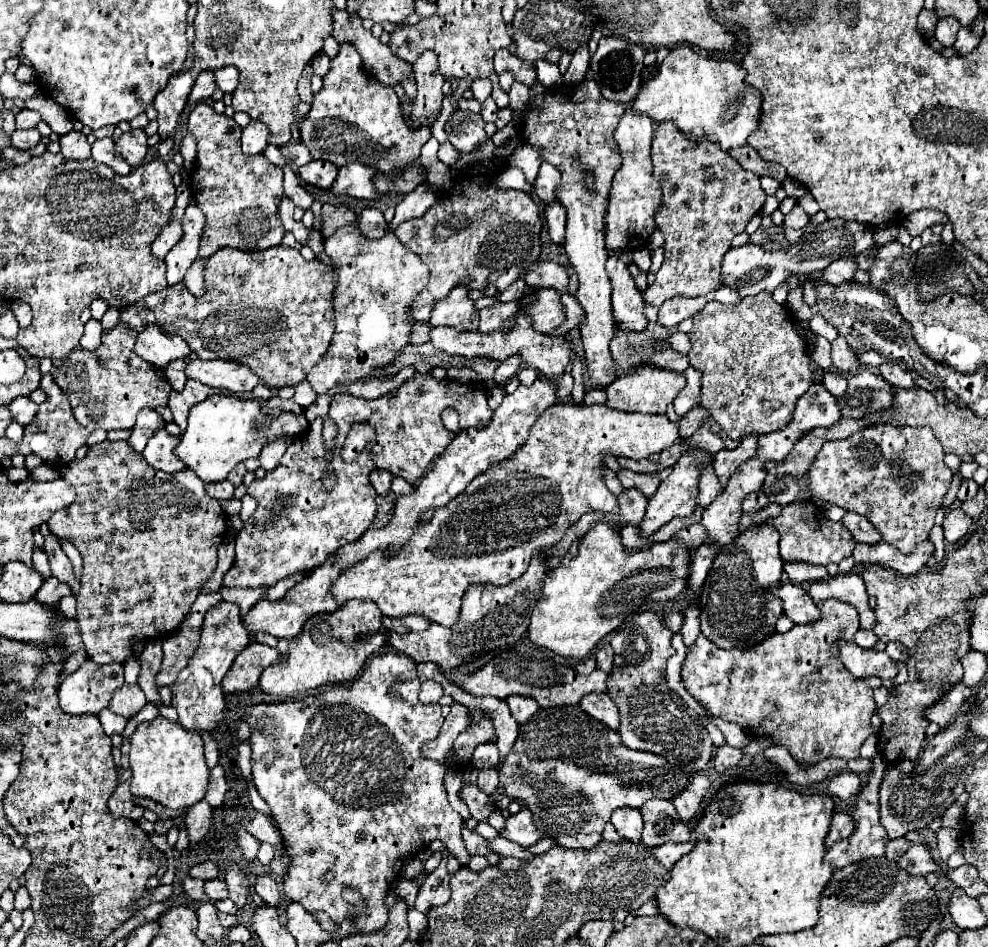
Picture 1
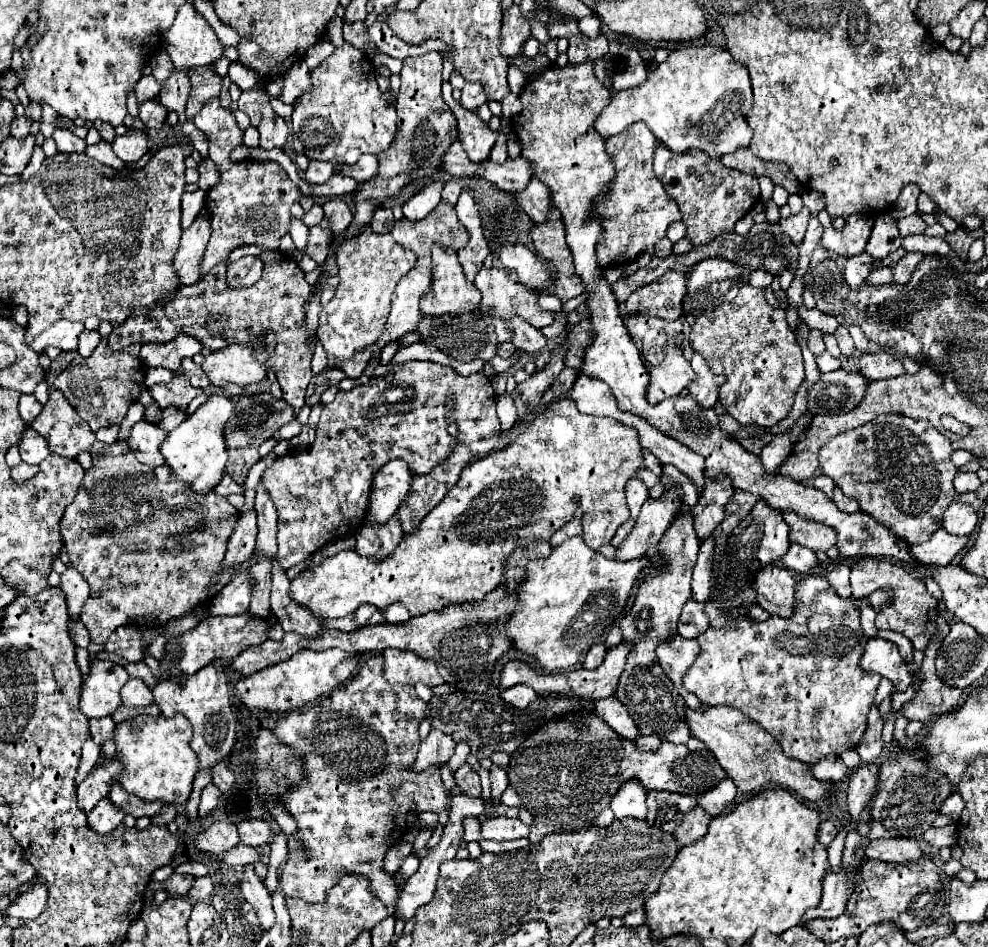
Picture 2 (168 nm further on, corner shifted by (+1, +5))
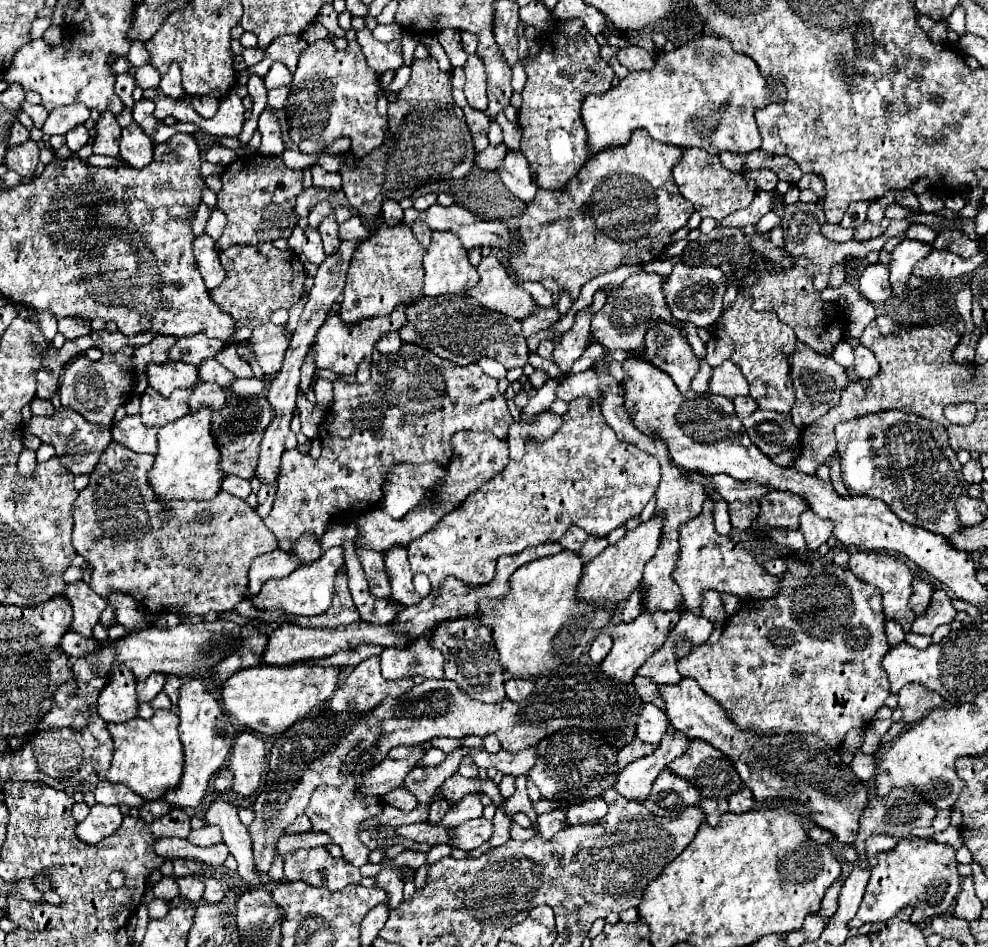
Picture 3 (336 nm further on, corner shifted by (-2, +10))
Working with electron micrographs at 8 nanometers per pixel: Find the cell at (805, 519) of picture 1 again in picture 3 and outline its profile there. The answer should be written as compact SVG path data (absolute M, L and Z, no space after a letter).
M806 510L800 516L800 530L806 538L806 546L808 550L816 550L820 544L824 544L834 530L832 520L824 520L820 516L816 516L812 510Z

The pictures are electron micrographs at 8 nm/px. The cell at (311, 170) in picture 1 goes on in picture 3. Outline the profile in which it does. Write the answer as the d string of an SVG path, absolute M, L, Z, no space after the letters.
M312 166L312 176L314 176L314 186L320 190L328 190L328 192L342 190L342 178L338 172L326 172L320 166Z

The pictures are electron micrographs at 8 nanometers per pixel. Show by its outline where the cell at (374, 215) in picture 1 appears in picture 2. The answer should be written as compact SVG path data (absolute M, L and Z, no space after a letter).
M379 207L373 213L373 219L371 219L369 227L371 227L373 233L389 233L391 227L393 227L393 213L391 213L391 209Z

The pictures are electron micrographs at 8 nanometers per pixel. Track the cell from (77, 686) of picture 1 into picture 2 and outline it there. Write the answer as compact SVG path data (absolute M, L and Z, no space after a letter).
M93 661L89 675L83 677L79 687L79 709L89 719L111 715L119 705L119 691L129 679L127 671L113 661Z

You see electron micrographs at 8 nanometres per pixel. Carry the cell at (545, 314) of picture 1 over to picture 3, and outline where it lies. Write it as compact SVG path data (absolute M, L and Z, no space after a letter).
M494 254L482 258L476 270L480 274L480 282L468 290L468 296L480 300L486 308L518 320L524 320L528 314L538 310L532 296L522 290L514 278L510 278Z

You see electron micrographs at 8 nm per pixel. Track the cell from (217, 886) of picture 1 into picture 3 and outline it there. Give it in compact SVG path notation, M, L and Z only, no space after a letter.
M182 876L176 878L176 884L180 888L180 896L192 904L198 904L202 900L202 890L204 890L204 882L200 876Z

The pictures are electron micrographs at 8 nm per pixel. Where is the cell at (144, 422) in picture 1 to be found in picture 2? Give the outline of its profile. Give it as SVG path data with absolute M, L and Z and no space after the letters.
M167 407L167 409L161 409L161 419L159 419L159 427L165 429L165 431L173 431L181 421L185 419L185 413L181 413L179 409L173 409L173 407Z

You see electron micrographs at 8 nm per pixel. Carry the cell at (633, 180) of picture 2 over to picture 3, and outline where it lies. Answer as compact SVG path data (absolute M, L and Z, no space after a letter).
M636 130L624 148L608 148L586 162L586 166L560 190L538 190L536 198L526 206L518 226L518 248L508 256L508 264L518 280L540 282L552 276L560 286L568 288L572 300L578 298L582 286L604 272L612 272L626 264L646 264L658 260L666 246L672 244L672 234L686 226L694 206L684 200L672 180L672 168L680 162L680 146L662 144Z

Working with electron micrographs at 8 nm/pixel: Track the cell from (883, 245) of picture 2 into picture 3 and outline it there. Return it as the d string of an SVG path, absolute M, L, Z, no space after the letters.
M904 240L894 248L892 262L888 266L894 296L906 298L910 294L908 278L912 276L912 268L916 266L916 262L926 258L932 250L934 250L934 244L926 244L920 240Z

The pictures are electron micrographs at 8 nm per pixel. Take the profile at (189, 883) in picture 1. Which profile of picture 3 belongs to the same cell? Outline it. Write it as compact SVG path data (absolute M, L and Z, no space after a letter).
M164 876L164 878L160 880L160 884L156 884L156 886L152 888L152 892L154 892L156 898L162 898L162 900L166 900L166 902L170 902L172 898L176 898L176 896L178 896L178 888L176 888L174 876Z

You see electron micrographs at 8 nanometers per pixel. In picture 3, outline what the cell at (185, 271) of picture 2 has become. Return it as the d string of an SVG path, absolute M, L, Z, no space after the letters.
M206 234L198 236L194 240L194 256L196 256L198 268L200 268L200 274L204 278L204 284L208 288L208 292L218 288L226 278L226 270L220 264L214 240L210 236L206 236Z

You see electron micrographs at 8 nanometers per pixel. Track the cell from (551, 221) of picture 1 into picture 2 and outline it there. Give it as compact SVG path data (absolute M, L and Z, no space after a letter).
M535 177L529 181L527 189L521 193L515 193L517 203L525 209L525 213L535 221L535 223L545 223L549 217L549 211L553 207L551 203L551 193L549 187Z

